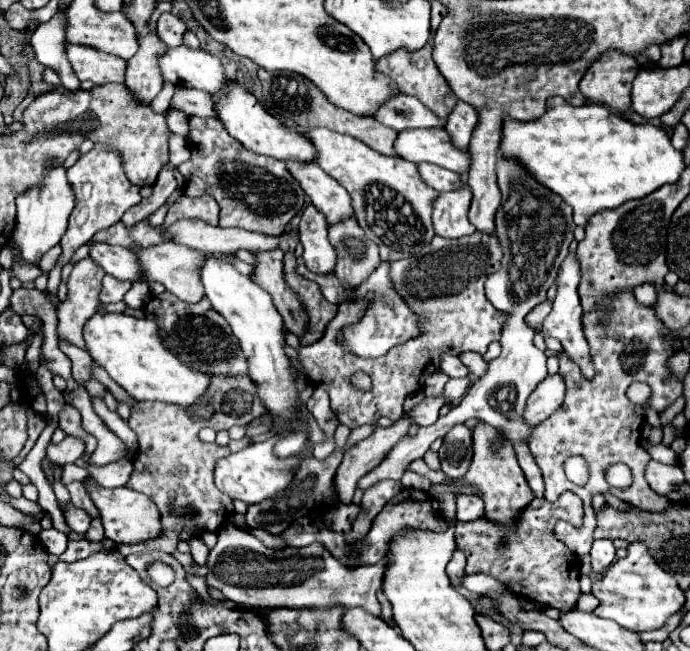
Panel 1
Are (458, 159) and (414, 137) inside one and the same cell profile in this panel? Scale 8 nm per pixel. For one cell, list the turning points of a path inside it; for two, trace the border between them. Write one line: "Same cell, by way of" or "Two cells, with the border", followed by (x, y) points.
Same cell, by way of (455, 161), (420, 151)

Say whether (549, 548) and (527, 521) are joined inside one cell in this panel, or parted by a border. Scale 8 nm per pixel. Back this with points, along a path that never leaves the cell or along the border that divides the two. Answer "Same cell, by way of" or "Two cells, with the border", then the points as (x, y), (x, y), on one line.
Same cell, by way of (544, 529)

